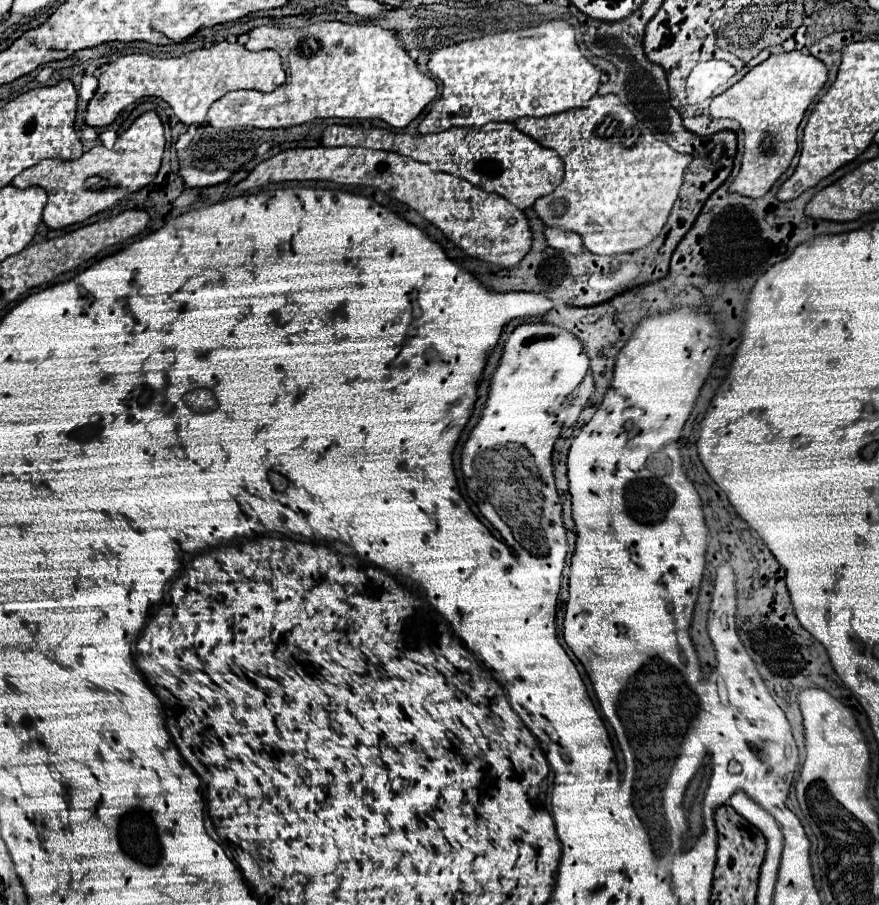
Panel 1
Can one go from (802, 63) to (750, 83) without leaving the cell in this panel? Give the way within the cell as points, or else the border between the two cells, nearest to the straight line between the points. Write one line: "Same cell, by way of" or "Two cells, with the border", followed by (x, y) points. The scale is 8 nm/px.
Same cell, by way of (776, 73)

